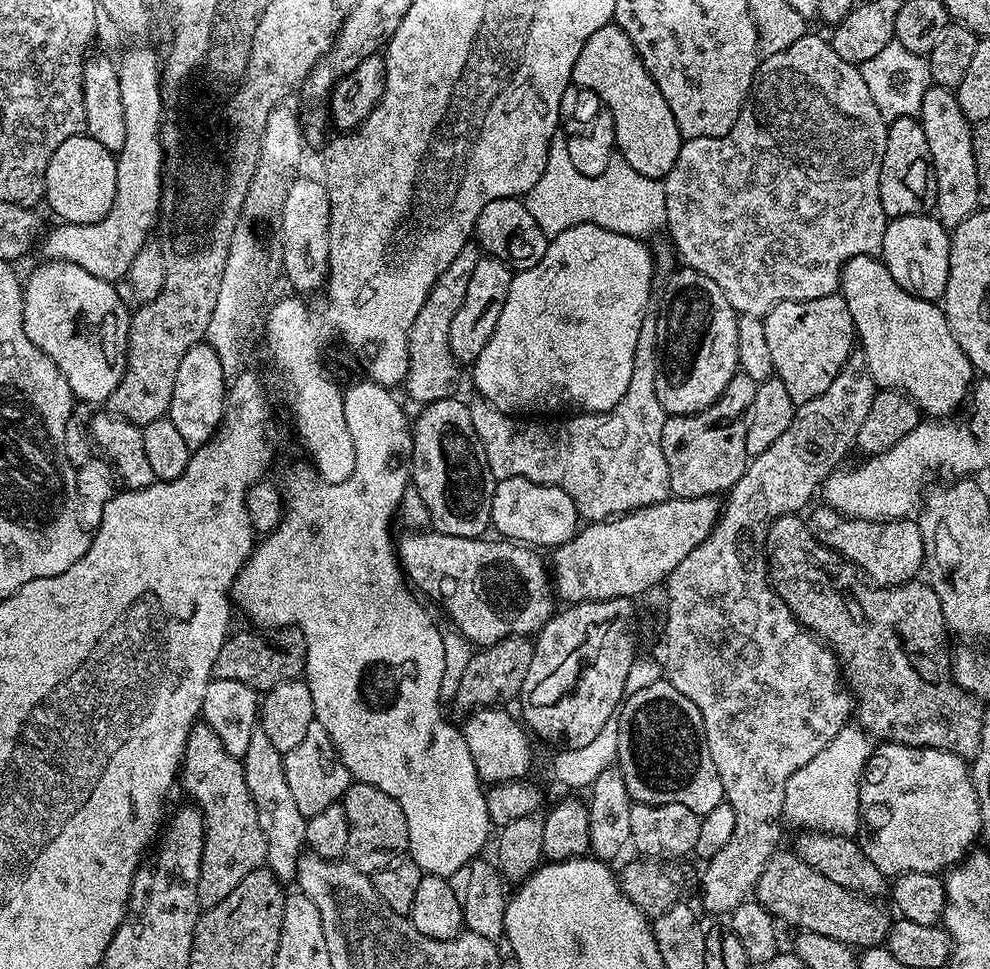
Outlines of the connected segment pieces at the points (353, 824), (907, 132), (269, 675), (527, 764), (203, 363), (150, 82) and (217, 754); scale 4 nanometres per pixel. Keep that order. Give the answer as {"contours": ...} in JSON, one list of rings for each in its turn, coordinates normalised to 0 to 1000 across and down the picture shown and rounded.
{"contours":[[[[358,807],[347,816],[345,829],[349,836],[349,848],[354,848],[354,869],[349,880],[353,892],[375,902],[401,891],[411,880],[410,840],[406,840],[406,832],[402,832],[394,819],[386,819],[382,811]]],[[[912,120],[897,128],[895,138],[895,159],[891,159],[889,176],[889,203],[891,217],[899,225],[907,223],[936,223],[945,214],[947,188],[943,184],[943,171],[939,163],[939,147],[935,147],[935,134],[931,134],[925,120]]],[[[288,646],[259,652],[235,651],[231,655],[230,659],[226,662],[224,671],[220,671],[220,679],[216,679],[214,701],[244,704],[244,708],[253,708],[263,716],[271,714],[277,708],[285,708],[285,704],[304,701],[307,696],[307,684],[309,683],[309,658],[305,654],[305,650],[301,650],[297,646]]],[[[508,730],[483,731],[472,736],[467,754],[471,762],[471,771],[475,773],[475,782],[479,782],[479,795],[483,795],[483,803],[490,810],[496,811],[528,805],[537,793],[537,768],[530,748],[520,743]]],[[[209,353],[192,357],[192,361],[188,361],[188,369],[184,369],[180,377],[180,390],[176,390],[176,411],[172,411],[168,432],[176,436],[188,460],[197,464],[218,449],[218,443],[226,431],[227,416],[228,393],[220,365],[216,365]]],[[[137,50],[134,54],[128,54],[129,53],[126,53],[119,62],[119,69],[121,71],[121,88],[123,89],[123,115],[127,117],[127,151],[123,151],[123,155],[119,159],[119,168],[117,171],[117,203],[111,213],[111,221],[107,221],[107,225],[103,225],[94,231],[62,230],[60,232],[61,235],[55,236],[53,240],[49,238],[42,248],[42,256],[44,252],[45,265],[47,265],[48,268],[66,268],[67,270],[75,270],[79,275],[83,275],[83,279],[87,279],[91,283],[95,283],[104,289],[112,289],[114,291],[128,286],[129,280],[131,279],[131,270],[135,270],[135,264],[139,262],[139,258],[143,258],[143,254],[148,252],[152,247],[152,240],[149,240],[149,238],[152,238],[153,235],[155,238],[155,236],[159,234],[160,224],[162,222],[162,193],[164,191],[164,183],[166,181],[166,156],[162,150],[162,125],[166,119],[167,112],[166,105],[162,102],[164,70],[160,65],[160,62],[158,66],[158,58],[149,50]]],[[[205,745],[195,747],[186,771],[186,783],[180,798],[181,808],[186,808],[190,816],[191,827],[206,839],[206,876],[204,877],[204,898],[200,898],[200,931],[203,938],[215,937],[236,920],[236,914],[248,906],[257,898],[269,892],[269,861],[265,861],[265,852],[261,852],[261,836],[257,832],[257,824],[253,824],[253,815],[248,811],[248,799],[243,781],[232,778],[224,770],[220,757],[212,753]]]]}

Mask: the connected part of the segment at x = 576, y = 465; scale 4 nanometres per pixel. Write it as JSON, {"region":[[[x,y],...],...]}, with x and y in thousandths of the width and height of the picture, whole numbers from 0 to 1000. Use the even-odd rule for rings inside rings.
{"region":[[[662,325],[652,326],[648,332],[648,341],[644,341],[644,357],[640,361],[640,382],[636,386],[636,398],[632,398],[632,407],[628,407],[628,415],[620,419],[615,425],[603,425],[594,427],[585,433],[582,431],[558,431],[552,436],[533,436],[531,431],[522,431],[520,428],[508,425],[500,421],[494,413],[484,411],[472,414],[475,423],[475,436],[479,436],[479,448],[487,456],[487,464],[491,469],[491,477],[495,481],[498,492],[501,495],[510,495],[526,491],[535,497],[564,502],[564,506],[572,506],[580,514],[580,522],[585,526],[587,534],[595,534],[595,528],[606,528],[609,534],[629,533],[633,527],[639,528],[653,520],[664,520],[676,515],[679,507],[677,493],[674,491],[675,482],[669,470],[669,440],[673,432],[673,426],[669,415],[665,415],[665,402],[661,402],[661,386],[665,386],[663,377],[663,328]],[[602,430],[608,433],[606,442],[602,442]],[[588,439],[589,442],[602,442],[602,446],[570,446],[570,440],[582,442]],[[602,479],[626,479],[626,483],[618,483],[618,487],[606,487]]]}

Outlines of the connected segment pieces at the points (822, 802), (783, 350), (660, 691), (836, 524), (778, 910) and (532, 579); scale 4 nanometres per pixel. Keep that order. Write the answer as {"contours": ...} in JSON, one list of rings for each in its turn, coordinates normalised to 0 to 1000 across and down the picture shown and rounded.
{"contours":[[[[854,749],[842,757],[842,766],[830,774],[830,778],[822,778],[810,795],[794,807],[794,828],[792,829],[793,843],[805,850],[805,856],[822,859],[839,859],[841,863],[864,864],[870,858],[869,848],[869,807],[873,800],[873,793],[877,783],[881,781],[882,765],[876,755],[868,749]]],[[[845,303],[834,308],[822,308],[814,312],[786,312],[770,328],[774,336],[774,354],[782,373],[782,388],[794,398],[798,411],[805,419],[826,411],[846,390],[851,378],[863,362],[865,337],[859,328],[859,316],[855,316],[853,307]]],[[[674,700],[666,701],[644,711],[639,718],[637,715],[629,723],[621,787],[626,794],[632,815],[641,829],[684,830],[711,842],[721,836],[721,832],[732,829],[732,824],[729,803],[725,803],[725,795],[721,795],[721,782],[717,782],[717,774],[711,765],[709,737],[705,737],[705,729],[701,729],[701,724],[693,720],[693,716],[681,712]]],[[[821,523],[815,529],[814,540],[818,551],[822,551],[825,559],[841,566],[853,577],[864,582],[880,602],[886,605],[915,603],[930,593],[933,584],[933,560],[928,540],[924,536],[896,539],[863,537],[849,533],[841,524],[827,523]]],[[[785,878],[784,882],[778,885],[778,890],[770,898],[770,906],[766,906],[762,917],[762,927],[779,945],[785,950],[801,954],[804,960],[830,964],[834,968],[842,968],[842,972],[851,972],[862,980],[872,980],[875,978],[888,978],[896,971],[897,961],[902,951],[902,946],[897,945],[898,938],[892,937],[889,931],[884,928],[868,925],[859,918],[851,918],[851,914],[845,914],[838,910],[838,906],[833,906],[831,902],[826,902],[810,885],[806,885],[803,878]]],[[[439,547],[413,548],[411,552],[402,561],[402,577],[409,595],[421,612],[429,611],[434,618],[441,619],[448,626],[449,634],[457,639],[456,647],[470,656],[474,665],[494,669],[507,658],[536,657],[563,631],[564,616],[560,610],[555,583],[540,564],[508,555],[467,555]]]]}

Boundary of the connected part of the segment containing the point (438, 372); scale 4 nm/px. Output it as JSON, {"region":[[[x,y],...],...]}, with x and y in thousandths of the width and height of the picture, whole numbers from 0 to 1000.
{"region":[[[480,251],[469,252],[467,258],[463,258],[463,266],[446,279],[426,320],[422,320],[422,328],[418,328],[412,343],[412,385],[406,397],[407,404],[412,404],[413,414],[427,419],[452,413],[460,406],[457,404],[461,400],[463,377],[455,361],[455,332],[459,332],[459,324],[463,324],[463,316],[467,316],[475,283],[479,275],[483,275],[486,263],[486,257]]]}

